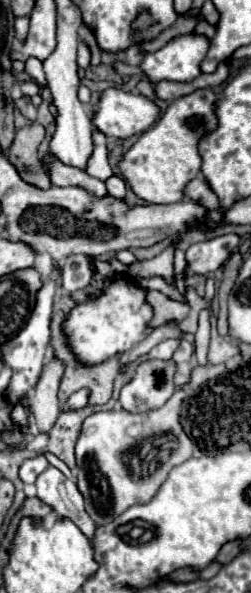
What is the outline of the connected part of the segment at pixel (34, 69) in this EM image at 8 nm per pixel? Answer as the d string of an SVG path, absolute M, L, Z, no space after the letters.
M29 58L25 62L25 72L31 76L31 80L39 86L39 88L47 88L47 80L45 80L45 74L43 74L43 64L35 58Z

